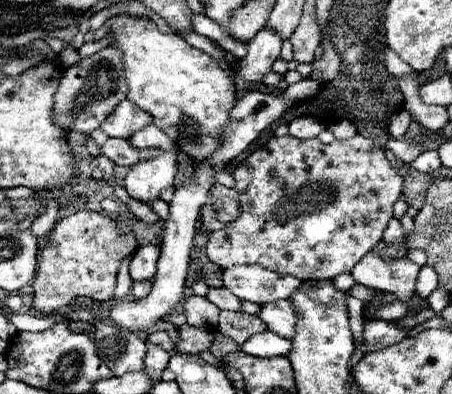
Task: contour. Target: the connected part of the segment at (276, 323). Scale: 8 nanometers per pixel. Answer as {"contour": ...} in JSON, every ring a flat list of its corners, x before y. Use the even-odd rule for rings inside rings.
{"contour":[[278,300,278,302,272,302,272,304,264,304,258,316,262,320,266,320,268,328,282,338,292,338,294,332,296,332,298,312,294,312,294,304,290,304,288,300]]}

